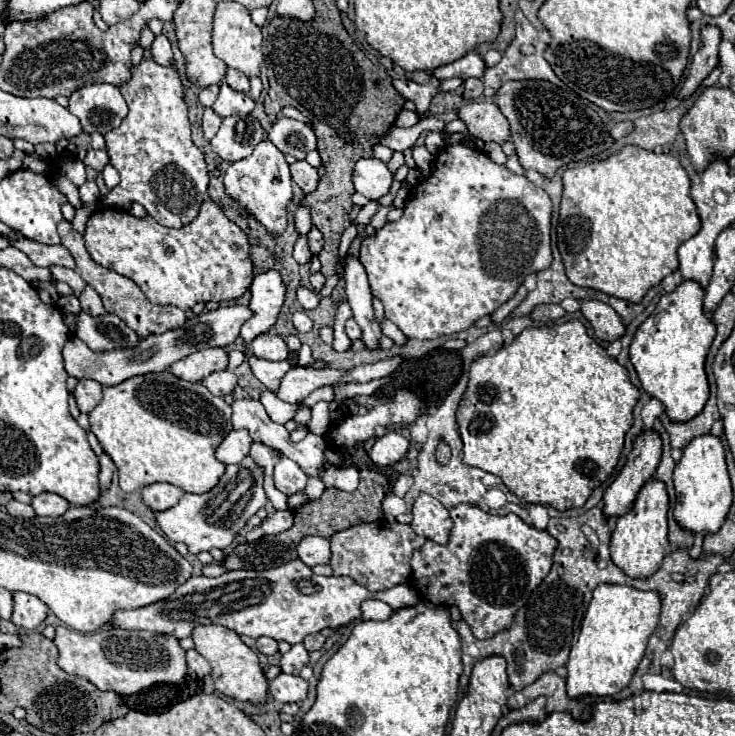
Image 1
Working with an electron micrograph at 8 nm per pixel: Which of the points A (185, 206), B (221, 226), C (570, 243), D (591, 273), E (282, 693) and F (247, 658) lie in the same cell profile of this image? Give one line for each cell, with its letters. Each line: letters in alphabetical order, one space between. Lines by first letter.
A
B
C D
E
F

